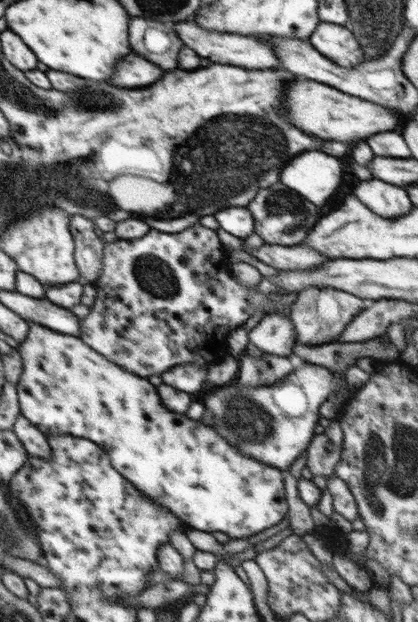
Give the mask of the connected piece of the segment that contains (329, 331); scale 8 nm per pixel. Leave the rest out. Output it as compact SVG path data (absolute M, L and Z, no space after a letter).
M305 287L297 293L297 300L289 308L289 317L295 325L296 344L319 346L333 343L366 305L366 300L336 288Z

